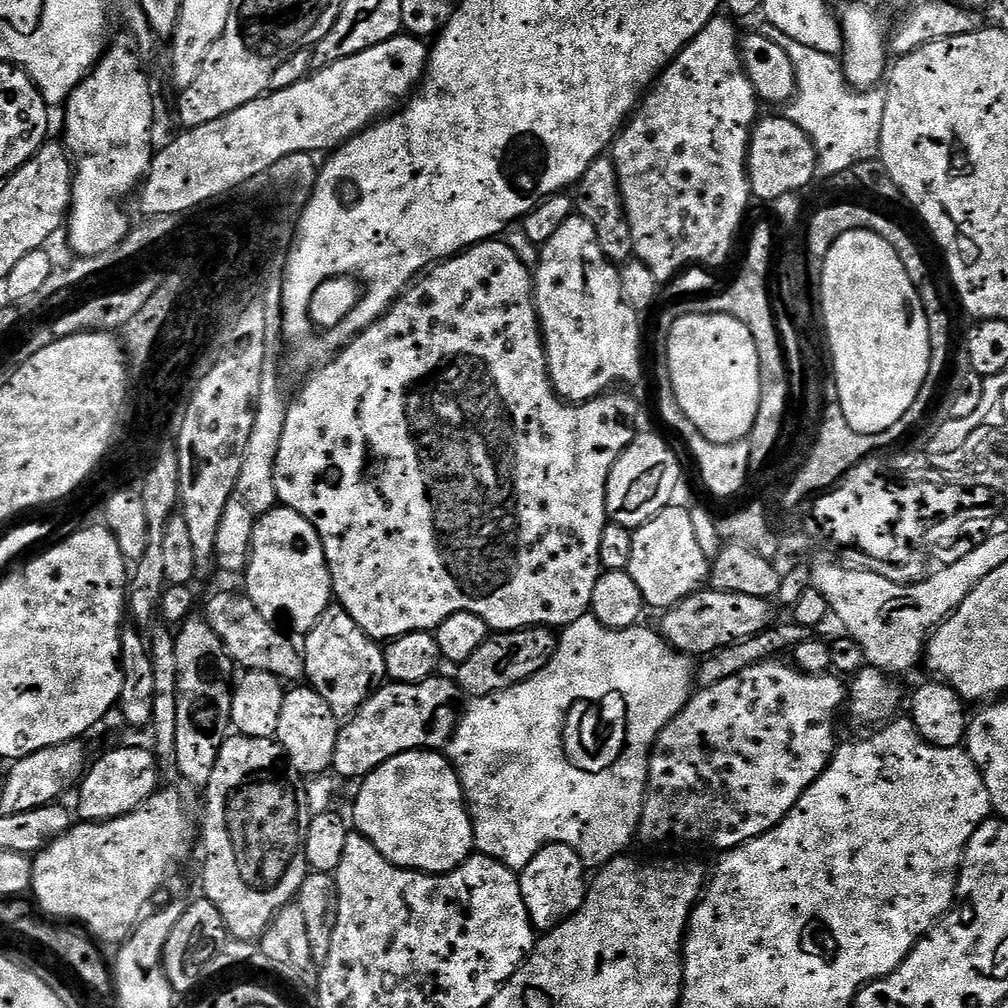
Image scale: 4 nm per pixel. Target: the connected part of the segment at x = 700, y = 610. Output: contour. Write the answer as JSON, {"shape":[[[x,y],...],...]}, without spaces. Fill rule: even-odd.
{"shape":[[[701,590],[667,609],[658,623],[658,631],[677,652],[693,658],[703,658],[735,640],[753,636],[773,623],[773,605],[768,600],[750,594],[730,594]]]}

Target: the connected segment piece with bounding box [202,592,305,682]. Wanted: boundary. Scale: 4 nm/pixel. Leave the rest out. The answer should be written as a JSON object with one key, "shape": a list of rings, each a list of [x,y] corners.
{"shape":[[[220,592],[210,597],[202,616],[207,620],[210,630],[218,634],[233,665],[240,667],[241,664],[241,669],[250,672],[274,674],[282,682],[300,682],[305,679],[304,658],[301,649],[292,645],[293,637],[285,634],[277,625],[266,622],[266,618],[258,614],[258,606],[254,606],[246,594],[240,593],[239,596],[236,592]]]}

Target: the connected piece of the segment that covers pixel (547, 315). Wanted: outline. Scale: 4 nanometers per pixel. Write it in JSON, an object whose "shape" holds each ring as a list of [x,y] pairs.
{"shape":[[[573,214],[562,227],[554,233],[554,238],[546,242],[539,249],[540,264],[534,271],[534,291],[536,293],[536,313],[540,319],[540,333],[544,335],[544,353],[548,359],[548,377],[552,379],[552,385],[556,387],[556,393],[571,403],[581,404],[584,400],[592,400],[595,396],[602,396],[613,386],[632,386],[640,376],[640,320],[641,317],[634,309],[624,301],[620,274],[617,265],[602,254],[602,246],[598,246],[598,234],[594,234],[594,226],[586,222],[582,217]]]}

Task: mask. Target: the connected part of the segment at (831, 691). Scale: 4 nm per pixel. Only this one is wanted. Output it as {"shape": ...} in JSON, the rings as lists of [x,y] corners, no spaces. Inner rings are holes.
{"shape":[[[773,658],[763,660],[760,664],[742,670],[734,678],[726,678],[726,682],[718,682],[709,688],[700,688],[688,701],[688,705],[677,714],[660,732],[656,745],[652,747],[652,757],[648,760],[648,788],[644,792],[644,808],[638,817],[638,836],[648,844],[664,844],[667,840],[681,840],[684,844],[708,843],[712,848],[727,850],[737,848],[748,840],[766,834],[787,812],[802,798],[802,794],[819,778],[832,761],[832,753],[838,747],[836,740],[836,711],[843,709],[846,704],[846,684],[839,675],[810,674],[783,659]]]}

